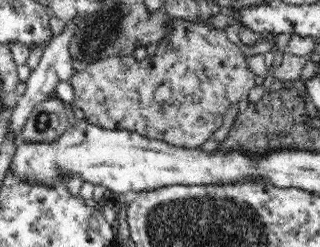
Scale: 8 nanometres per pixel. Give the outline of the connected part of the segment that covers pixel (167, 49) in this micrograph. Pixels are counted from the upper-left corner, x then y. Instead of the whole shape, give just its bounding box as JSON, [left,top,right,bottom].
[70,17,257,148]

